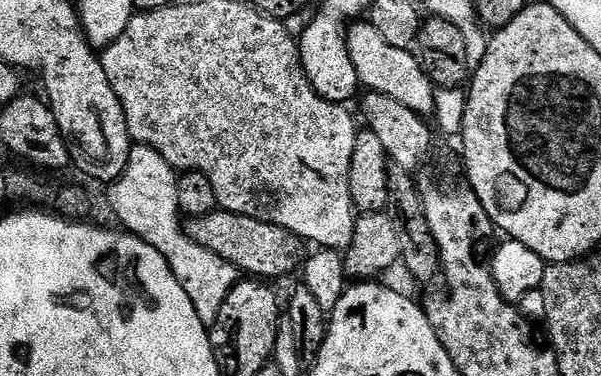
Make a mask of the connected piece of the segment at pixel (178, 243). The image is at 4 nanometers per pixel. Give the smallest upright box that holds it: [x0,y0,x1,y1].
[109,143,240,327]

